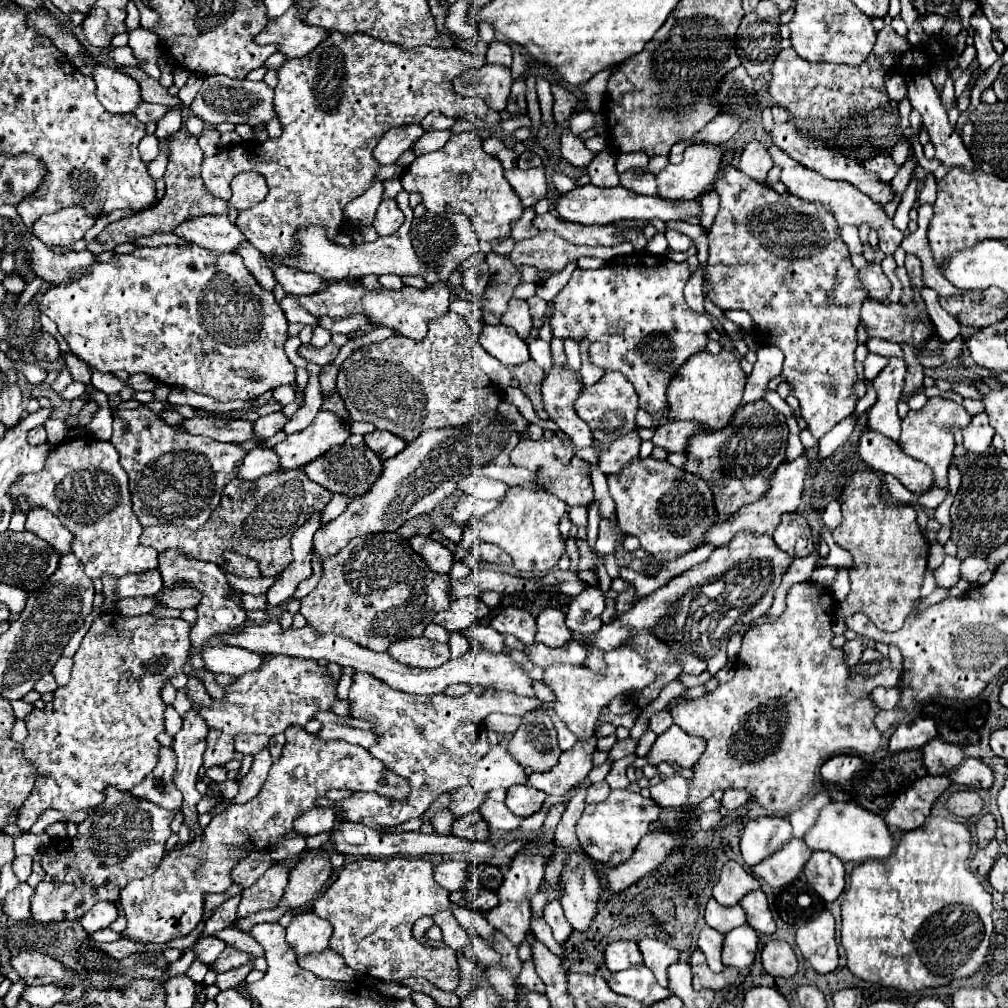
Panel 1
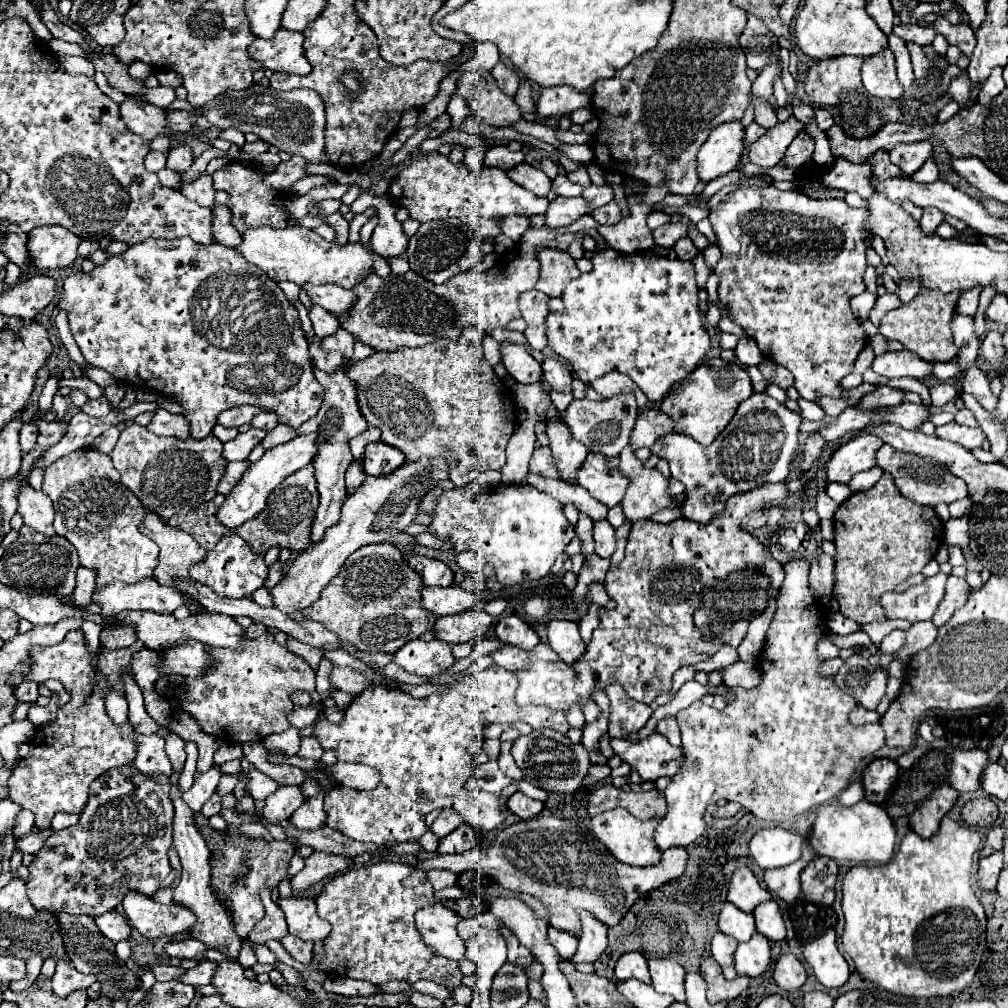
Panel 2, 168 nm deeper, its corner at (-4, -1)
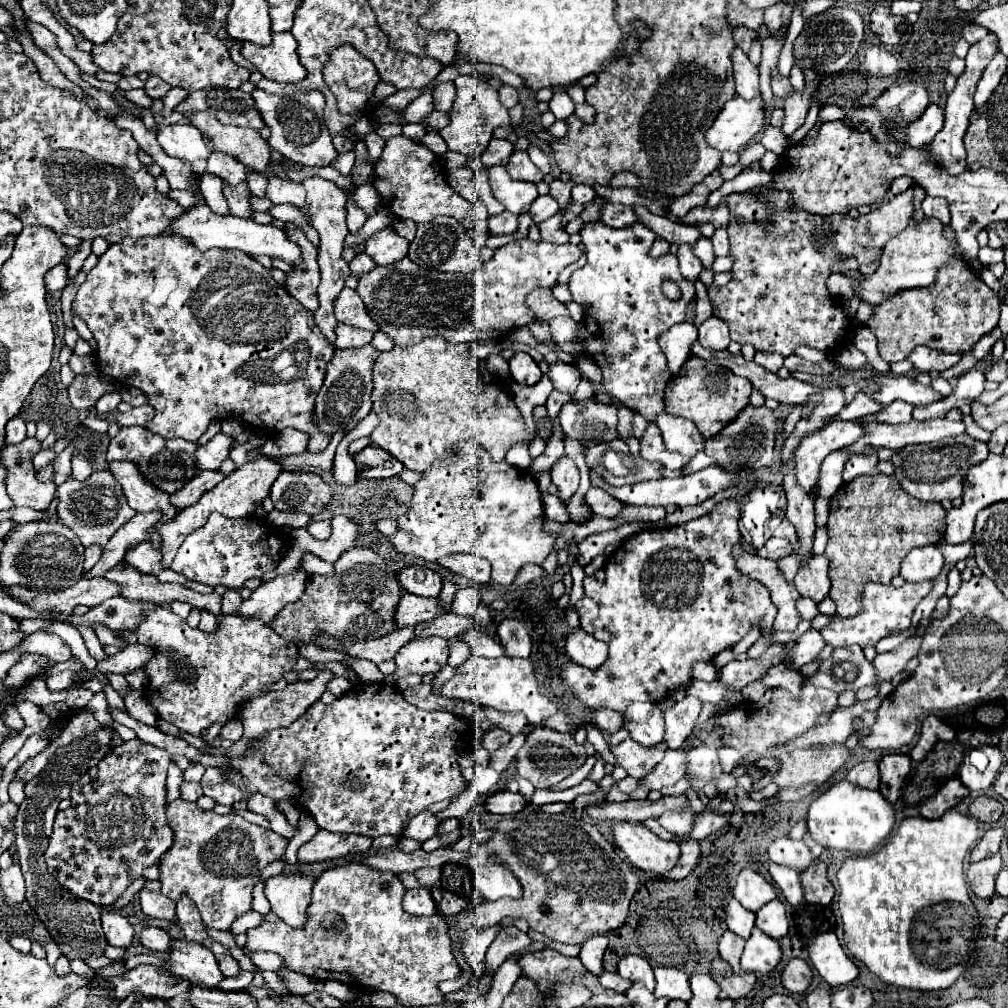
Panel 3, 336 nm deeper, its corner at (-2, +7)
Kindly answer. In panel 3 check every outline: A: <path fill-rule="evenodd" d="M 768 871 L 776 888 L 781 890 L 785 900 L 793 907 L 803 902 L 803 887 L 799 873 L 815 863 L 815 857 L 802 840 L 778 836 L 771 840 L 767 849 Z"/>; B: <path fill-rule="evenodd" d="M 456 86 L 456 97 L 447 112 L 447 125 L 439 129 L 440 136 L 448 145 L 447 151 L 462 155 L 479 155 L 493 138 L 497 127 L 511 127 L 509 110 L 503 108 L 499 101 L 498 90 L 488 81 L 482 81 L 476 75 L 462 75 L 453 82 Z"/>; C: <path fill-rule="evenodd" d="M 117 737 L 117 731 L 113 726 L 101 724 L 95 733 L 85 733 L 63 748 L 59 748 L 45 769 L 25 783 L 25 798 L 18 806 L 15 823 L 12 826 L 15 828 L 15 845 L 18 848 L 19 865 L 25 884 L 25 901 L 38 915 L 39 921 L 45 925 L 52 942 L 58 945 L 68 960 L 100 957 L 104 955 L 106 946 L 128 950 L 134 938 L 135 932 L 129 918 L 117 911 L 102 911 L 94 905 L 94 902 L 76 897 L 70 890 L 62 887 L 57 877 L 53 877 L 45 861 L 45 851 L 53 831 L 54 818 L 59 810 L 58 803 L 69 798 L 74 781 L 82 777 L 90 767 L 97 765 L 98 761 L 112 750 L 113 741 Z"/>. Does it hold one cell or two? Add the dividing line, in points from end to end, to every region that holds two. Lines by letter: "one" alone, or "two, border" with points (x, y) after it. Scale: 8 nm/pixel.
A: two, border (770, 863), (776, 862), (780, 865), (789, 866), (798, 874)
B: one
C: two, border (102, 911), (100, 913), (100, 922), (107, 945)

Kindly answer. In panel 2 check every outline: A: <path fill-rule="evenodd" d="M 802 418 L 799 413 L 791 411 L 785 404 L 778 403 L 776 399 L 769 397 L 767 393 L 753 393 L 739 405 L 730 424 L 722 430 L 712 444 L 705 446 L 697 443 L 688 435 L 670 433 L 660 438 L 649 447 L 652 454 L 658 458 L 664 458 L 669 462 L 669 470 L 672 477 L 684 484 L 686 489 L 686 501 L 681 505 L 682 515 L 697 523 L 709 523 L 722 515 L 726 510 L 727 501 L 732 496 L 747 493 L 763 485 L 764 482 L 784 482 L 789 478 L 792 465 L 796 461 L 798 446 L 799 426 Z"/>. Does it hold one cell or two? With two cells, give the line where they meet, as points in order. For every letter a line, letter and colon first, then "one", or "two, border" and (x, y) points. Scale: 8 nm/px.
A: one

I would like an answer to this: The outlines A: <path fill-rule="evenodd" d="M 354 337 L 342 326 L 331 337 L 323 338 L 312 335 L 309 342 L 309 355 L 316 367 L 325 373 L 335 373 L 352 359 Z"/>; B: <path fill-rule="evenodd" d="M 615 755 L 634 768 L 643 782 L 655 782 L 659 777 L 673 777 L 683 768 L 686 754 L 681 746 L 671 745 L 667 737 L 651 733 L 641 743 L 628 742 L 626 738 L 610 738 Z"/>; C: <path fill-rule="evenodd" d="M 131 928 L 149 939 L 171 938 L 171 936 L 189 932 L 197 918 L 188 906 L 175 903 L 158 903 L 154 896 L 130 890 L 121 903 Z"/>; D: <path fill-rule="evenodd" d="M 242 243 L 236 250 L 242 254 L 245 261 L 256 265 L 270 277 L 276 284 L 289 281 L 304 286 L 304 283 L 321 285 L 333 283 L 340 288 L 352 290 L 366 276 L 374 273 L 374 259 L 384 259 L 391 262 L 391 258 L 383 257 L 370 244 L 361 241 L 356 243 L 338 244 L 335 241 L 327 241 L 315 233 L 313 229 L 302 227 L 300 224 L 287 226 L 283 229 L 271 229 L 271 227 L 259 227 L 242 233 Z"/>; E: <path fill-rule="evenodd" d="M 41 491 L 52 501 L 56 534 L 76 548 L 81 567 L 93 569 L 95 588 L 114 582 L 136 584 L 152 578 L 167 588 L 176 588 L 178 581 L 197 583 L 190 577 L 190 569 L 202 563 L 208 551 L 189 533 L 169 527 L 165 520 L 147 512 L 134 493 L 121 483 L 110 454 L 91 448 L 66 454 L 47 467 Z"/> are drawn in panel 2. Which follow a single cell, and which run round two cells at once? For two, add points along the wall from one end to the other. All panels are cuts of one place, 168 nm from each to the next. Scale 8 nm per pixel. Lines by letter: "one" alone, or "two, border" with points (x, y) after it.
A: two, border (321, 340), (319, 344), (321, 348), (325, 351), (338, 351), (346, 362)
B: one
C: one
D: one
E: two, border (146, 511), (140, 527), (159, 548), (158, 563), (154, 569), (153, 577)

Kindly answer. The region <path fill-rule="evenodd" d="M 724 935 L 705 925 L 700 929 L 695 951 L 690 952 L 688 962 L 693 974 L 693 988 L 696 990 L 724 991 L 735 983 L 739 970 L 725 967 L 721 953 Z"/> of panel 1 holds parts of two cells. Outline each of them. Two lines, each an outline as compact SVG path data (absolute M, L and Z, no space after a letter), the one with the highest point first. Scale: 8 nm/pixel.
M708 925L700 929L696 948L704 953L708 966L715 973L725 970L725 964L721 959L723 945L724 935L720 934L720 932Z
M699 949L690 952L688 962L693 974L693 988L696 990L724 991L735 983L739 970L732 967L725 967L723 972L715 973L710 969L704 953Z

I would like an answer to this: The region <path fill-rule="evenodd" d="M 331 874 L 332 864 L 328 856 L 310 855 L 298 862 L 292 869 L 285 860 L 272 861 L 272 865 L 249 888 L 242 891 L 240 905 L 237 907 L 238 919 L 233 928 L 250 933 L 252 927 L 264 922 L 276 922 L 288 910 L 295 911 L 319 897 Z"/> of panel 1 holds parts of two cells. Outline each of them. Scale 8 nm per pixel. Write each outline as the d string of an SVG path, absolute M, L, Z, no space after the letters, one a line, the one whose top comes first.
M308 856L291 869L288 884L276 908L237 919L233 928L250 933L256 924L276 922L288 910L295 911L301 906L308 906L309 902L319 897L331 874L333 869L328 856Z
M285 860L272 861L272 865L249 888L242 891L240 905L237 907L238 919L263 910L276 908L281 902L288 884L291 869Z

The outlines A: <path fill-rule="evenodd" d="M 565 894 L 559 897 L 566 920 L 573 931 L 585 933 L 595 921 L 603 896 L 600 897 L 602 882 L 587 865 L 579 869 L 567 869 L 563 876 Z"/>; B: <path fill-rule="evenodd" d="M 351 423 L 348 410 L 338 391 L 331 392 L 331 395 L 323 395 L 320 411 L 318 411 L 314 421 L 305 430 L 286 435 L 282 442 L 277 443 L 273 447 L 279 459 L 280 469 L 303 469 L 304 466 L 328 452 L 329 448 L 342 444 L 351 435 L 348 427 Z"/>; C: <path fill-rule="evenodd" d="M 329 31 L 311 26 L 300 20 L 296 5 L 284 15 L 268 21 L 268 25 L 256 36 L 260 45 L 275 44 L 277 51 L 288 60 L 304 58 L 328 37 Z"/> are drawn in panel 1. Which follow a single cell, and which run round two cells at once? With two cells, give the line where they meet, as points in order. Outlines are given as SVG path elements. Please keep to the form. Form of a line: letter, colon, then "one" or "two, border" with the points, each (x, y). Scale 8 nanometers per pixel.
A: one
B: two, border (320, 411), (330, 410), (347, 426)
C: one

